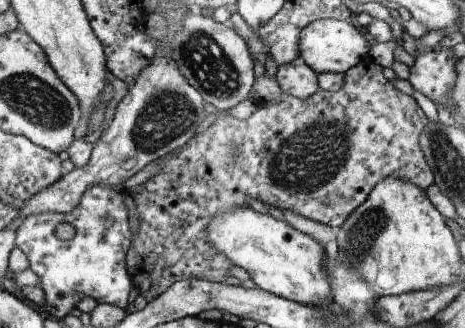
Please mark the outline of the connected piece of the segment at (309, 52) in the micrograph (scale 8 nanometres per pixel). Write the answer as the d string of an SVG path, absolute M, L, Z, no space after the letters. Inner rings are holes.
M317 19L302 28L298 38L299 61L310 65L318 74L335 73L342 75L363 59L369 57L366 37L348 21Z

